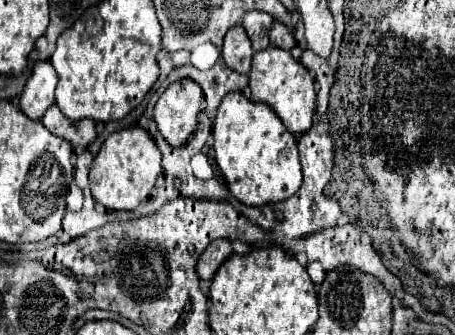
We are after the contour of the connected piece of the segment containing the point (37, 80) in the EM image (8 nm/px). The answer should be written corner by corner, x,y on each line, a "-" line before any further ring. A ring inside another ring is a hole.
38,61
20,95
20,109
26,117
40,121
48,107
54,105
54,89
58,77
50,61

